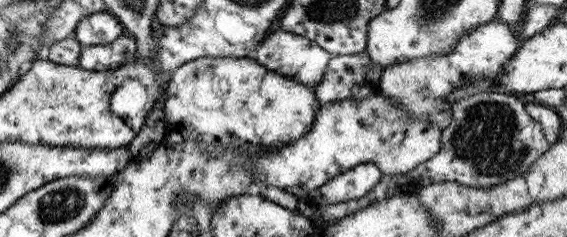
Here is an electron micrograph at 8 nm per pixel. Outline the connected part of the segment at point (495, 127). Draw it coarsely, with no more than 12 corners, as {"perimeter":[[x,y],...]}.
{"perimeter":[[523,97],[453,103],[429,184],[489,189],[549,147]]}

